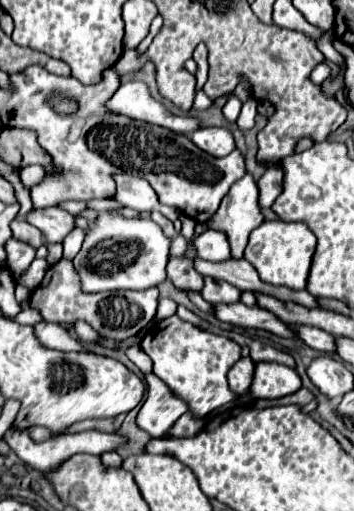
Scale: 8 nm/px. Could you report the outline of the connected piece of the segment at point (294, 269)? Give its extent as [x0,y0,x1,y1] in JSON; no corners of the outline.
[245,219,317,291]

